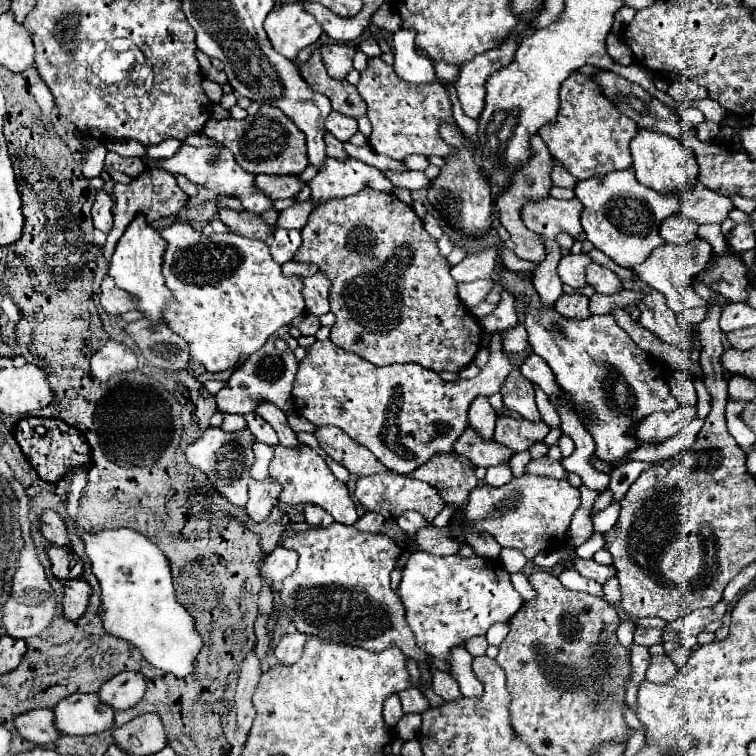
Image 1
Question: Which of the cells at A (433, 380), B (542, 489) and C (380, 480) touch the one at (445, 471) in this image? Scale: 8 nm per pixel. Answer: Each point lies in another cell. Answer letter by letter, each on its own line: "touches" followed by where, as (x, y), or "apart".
A: touches (429, 458)
B: touches (467, 499)
C: touches (429, 485)

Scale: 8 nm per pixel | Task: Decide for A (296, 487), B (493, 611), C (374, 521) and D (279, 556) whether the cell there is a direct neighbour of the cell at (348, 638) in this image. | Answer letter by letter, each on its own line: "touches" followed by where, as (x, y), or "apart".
A: touches (343, 523)
B: touches (409, 626)
C: touches (365, 531)
D: touches (295, 568)

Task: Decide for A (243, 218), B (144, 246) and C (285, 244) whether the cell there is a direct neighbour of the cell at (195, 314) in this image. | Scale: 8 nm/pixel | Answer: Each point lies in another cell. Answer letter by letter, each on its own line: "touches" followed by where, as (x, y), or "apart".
A: touches (246, 237)
B: touches (163, 275)
C: touches (271, 254)

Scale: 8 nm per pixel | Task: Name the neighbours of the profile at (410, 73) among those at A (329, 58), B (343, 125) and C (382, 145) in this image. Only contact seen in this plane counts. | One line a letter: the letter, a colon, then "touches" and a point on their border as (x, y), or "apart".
A: apart
B: apart
C: touches (408, 81)

